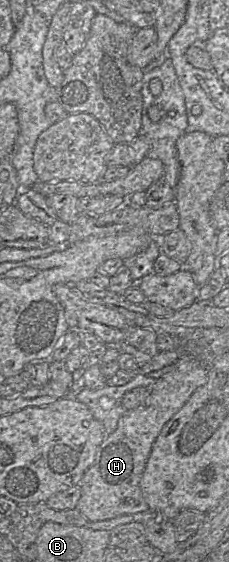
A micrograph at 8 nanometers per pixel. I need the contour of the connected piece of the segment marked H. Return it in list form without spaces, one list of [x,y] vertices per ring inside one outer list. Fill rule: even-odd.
[[[180,353],[175,366],[155,379],[149,388],[147,402],[125,411],[116,429],[106,435],[95,459],[77,484],[81,497],[76,509],[90,521],[102,521],[121,515],[148,513],[149,507],[140,488],[140,481],[151,448],[163,426],[186,403],[193,392],[207,382],[207,369],[189,355]]]

